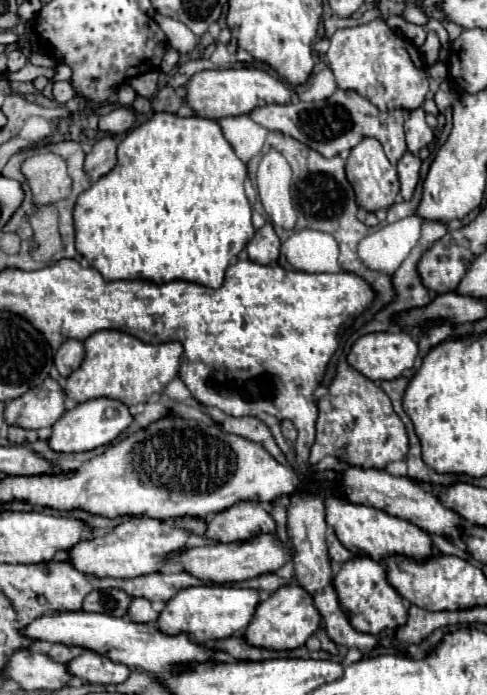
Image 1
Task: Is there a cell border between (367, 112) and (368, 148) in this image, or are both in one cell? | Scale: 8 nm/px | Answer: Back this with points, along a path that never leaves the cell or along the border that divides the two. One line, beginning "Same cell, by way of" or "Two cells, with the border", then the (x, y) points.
Two cells, with the border (346, 157), (352, 151), (352, 148), (357, 146), (364, 138), (375, 138), (382, 145), (390, 164), (396, 168)

